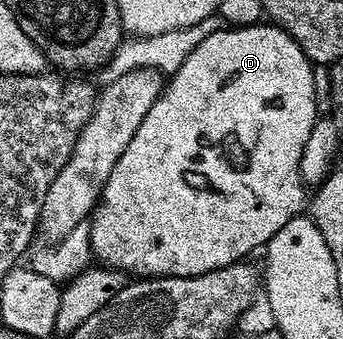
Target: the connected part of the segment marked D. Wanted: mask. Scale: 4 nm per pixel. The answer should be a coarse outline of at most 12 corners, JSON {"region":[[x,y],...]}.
{"region":[[273,24],[192,48],[89,219],[195,278],[303,213],[314,66]]}

